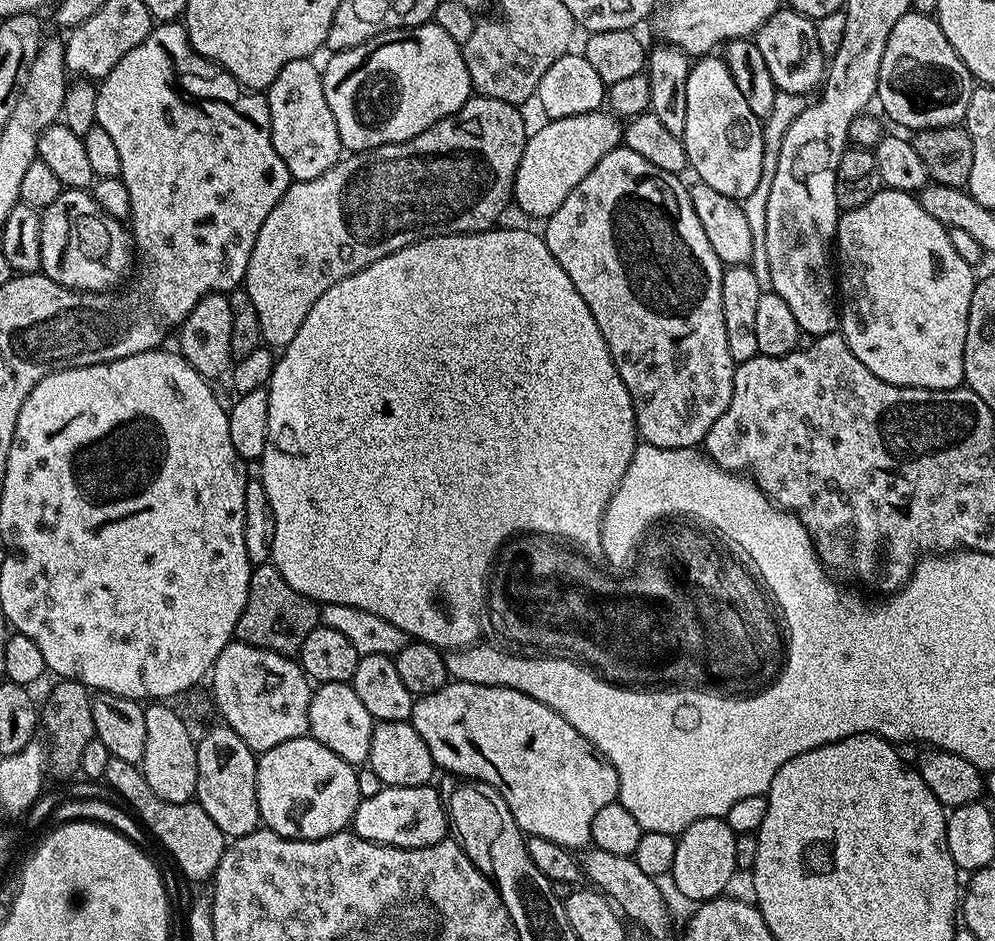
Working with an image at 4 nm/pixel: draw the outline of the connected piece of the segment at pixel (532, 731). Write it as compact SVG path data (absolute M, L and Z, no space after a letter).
M457 680L434 694L419 697L412 705L411 724L426 742L437 769L470 780L485 780L506 802L520 831L528 836L550 838L569 850L583 850L592 844L594 814L602 806L617 803L618 774L614 766L582 738L566 718L554 714L525 692L502 686L482 686Z

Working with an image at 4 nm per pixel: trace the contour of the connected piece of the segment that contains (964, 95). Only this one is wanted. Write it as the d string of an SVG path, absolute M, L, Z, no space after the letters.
M911 10L898 18L894 30L890 30L890 38L886 38L886 52L882 54L876 87L876 100L894 123L901 124L904 128L912 128L911 130L959 125L970 106L973 87L974 77L962 62L962 58L958 58L954 46L946 42L946 34L942 34L940 23L936 19Z

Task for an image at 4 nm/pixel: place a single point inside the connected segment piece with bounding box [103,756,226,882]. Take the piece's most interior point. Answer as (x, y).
(185, 830)

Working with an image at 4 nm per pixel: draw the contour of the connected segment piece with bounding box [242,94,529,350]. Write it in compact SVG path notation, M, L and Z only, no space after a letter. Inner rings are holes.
M471 95L466 103L453 115L442 118L434 126L430 126L422 134L410 138L401 144L387 144L371 148L365 152L354 152L345 155L326 174L318 174L318 178L298 180L289 183L286 194L266 214L266 222L262 222L262 230L258 230L258 238L254 242L254 250L250 254L250 262L246 266L244 291L250 294L250 302L254 302L254 310L258 310L258 326L262 326L262 341L273 350L283 350L298 334L298 326L306 322L306 314L310 314L310 306L330 290L342 278L350 278L355 272L361 272L367 264L378 262L378 258L386 258L386 254L394 254L420 240L429 240L431 236L458 236L466 232L487 232L497 223L496 220L504 212L504 207L512 200L512 187L518 170L518 162L522 162L522 150L529 138L524 132L524 116L515 104L507 104L498 98Z

